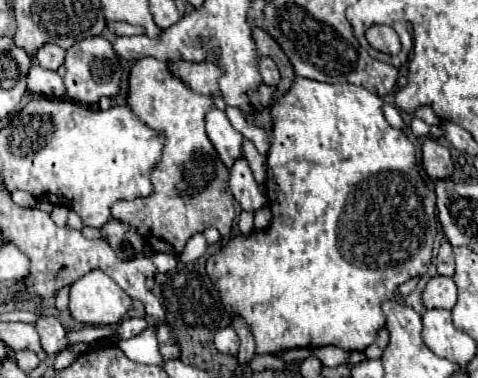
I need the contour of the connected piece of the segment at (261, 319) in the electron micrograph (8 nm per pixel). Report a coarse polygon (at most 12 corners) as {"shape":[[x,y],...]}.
{"shape":[[297,77],[267,229],[207,259],[257,355],[363,351],[435,191],[383,99]]}

